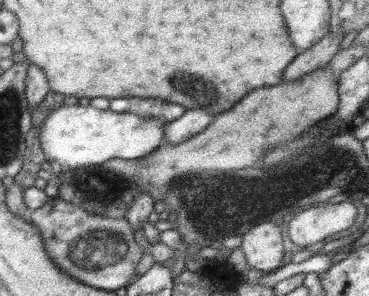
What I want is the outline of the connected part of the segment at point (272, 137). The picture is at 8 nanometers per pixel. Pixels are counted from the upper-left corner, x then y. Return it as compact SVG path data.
M324 66L293 81L252 89L228 110L215 114L212 122L203 131L185 141L157 146L151 153L134 160L111 158L101 165L62 169L58 175L56 196L84 209L87 213L121 219L140 193L146 193L154 202L162 199L174 181L178 177L185 177L185 173L191 175L204 170L233 171L255 167L266 151L276 145L293 141L294 137L308 131L313 124L332 114L338 102L336 87L336 77L333 77L330 69Z

